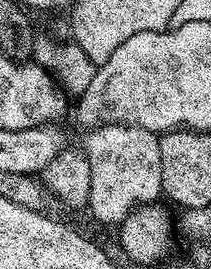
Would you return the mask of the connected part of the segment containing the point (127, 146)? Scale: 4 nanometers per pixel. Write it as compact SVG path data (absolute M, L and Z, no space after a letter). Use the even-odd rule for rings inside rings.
M103 124L85 133L84 153L91 164L91 192L88 212L102 224L121 225L124 218L144 204L153 204L162 196L162 167L160 166L160 146L158 136L146 129L126 124Z

